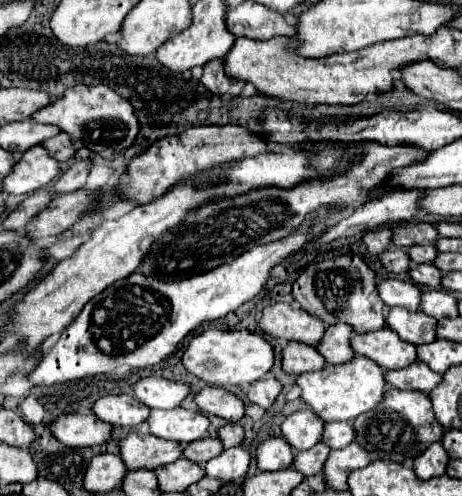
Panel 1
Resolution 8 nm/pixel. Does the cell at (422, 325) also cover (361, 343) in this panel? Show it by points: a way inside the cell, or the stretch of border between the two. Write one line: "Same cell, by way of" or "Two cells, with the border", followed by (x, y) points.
Two cells, with the border (386, 327), (390, 328), (390, 330), (393, 330), (400, 337), (400, 340), (404, 340), (404, 342), (410, 344), (414, 344), (414, 346), (416, 347)

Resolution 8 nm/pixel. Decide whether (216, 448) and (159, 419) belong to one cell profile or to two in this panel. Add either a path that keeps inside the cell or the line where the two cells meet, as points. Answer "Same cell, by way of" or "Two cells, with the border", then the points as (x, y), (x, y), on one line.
Two cells, with the border (186, 445), (188, 445), (190, 442), (194, 442), (194, 440), (209, 437)

